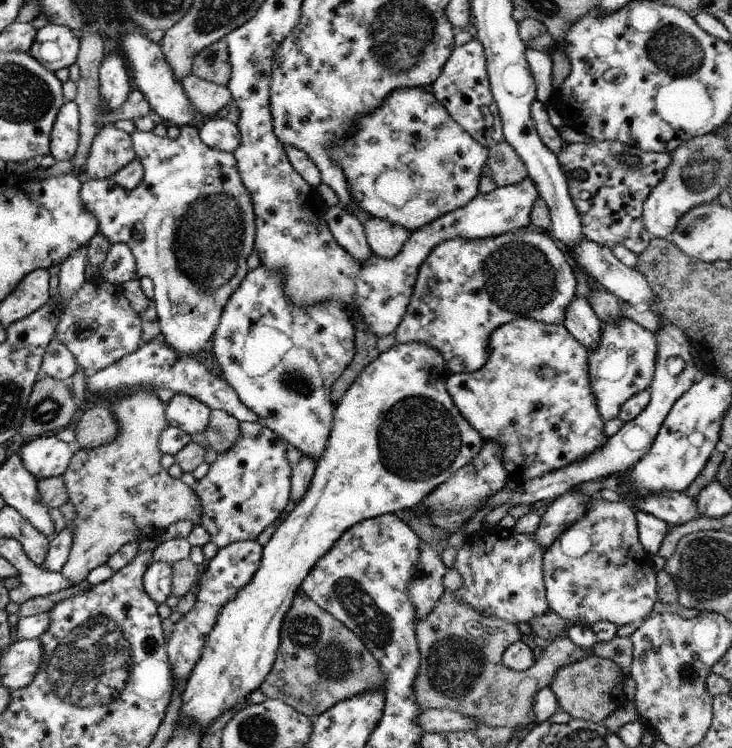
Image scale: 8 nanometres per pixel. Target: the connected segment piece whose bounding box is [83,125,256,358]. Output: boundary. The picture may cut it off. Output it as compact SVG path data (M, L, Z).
M187 125L179 129L180 136L178 136L176 140L170 140L168 137L160 138L160 136L153 134L152 131L146 133L136 130L132 133L130 136L133 152L143 167L143 180L140 182L140 185L137 185L133 190L127 190L124 189L122 185L116 184L114 178L91 179L88 180L88 182L84 182L83 203L99 220L99 233L103 233L111 244L123 243L130 248L136 262L135 278L140 280L143 277L147 277L149 280L152 280L154 292L152 303L155 306L161 333L160 336L163 337L164 343L175 352L180 352L189 358L193 358L205 350L208 342L213 340L225 305L228 303L230 296L233 296L234 292L240 287L240 284L250 271L248 260L255 250L256 226L251 195L242 183L234 154L205 146L199 138L198 126Z

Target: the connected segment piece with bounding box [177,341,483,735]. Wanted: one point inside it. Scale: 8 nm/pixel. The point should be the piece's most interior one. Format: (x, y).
(396, 436)

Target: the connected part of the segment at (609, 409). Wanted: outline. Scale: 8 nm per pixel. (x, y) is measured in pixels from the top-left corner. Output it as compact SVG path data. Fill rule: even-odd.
M623 316L619 324L602 324L600 347L590 353L589 378L596 405L605 423L618 417L621 405L647 390L655 370L657 341L655 334Z

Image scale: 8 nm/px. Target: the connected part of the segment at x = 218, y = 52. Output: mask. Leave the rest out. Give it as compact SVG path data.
M224 39L208 46L194 60L192 74L219 86L227 86L232 71Z

